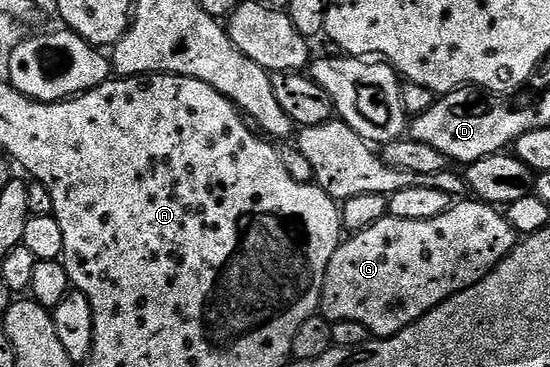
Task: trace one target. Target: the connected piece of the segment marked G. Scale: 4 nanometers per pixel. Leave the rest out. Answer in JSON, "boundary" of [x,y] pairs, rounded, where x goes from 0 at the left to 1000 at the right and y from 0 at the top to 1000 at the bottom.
{"boundary":[[[873,548],[825,550],[813,580],[784,602],[725,602],[713,591],[691,597],[667,624],[636,638],[615,673],[587,766],[582,856],[600,880],[653,875],[673,916],[722,913],[784,842],[809,826],[842,787],[864,777],[882,749],[893,747],[925,698],[944,659],[924,594],[902,561]]]}

